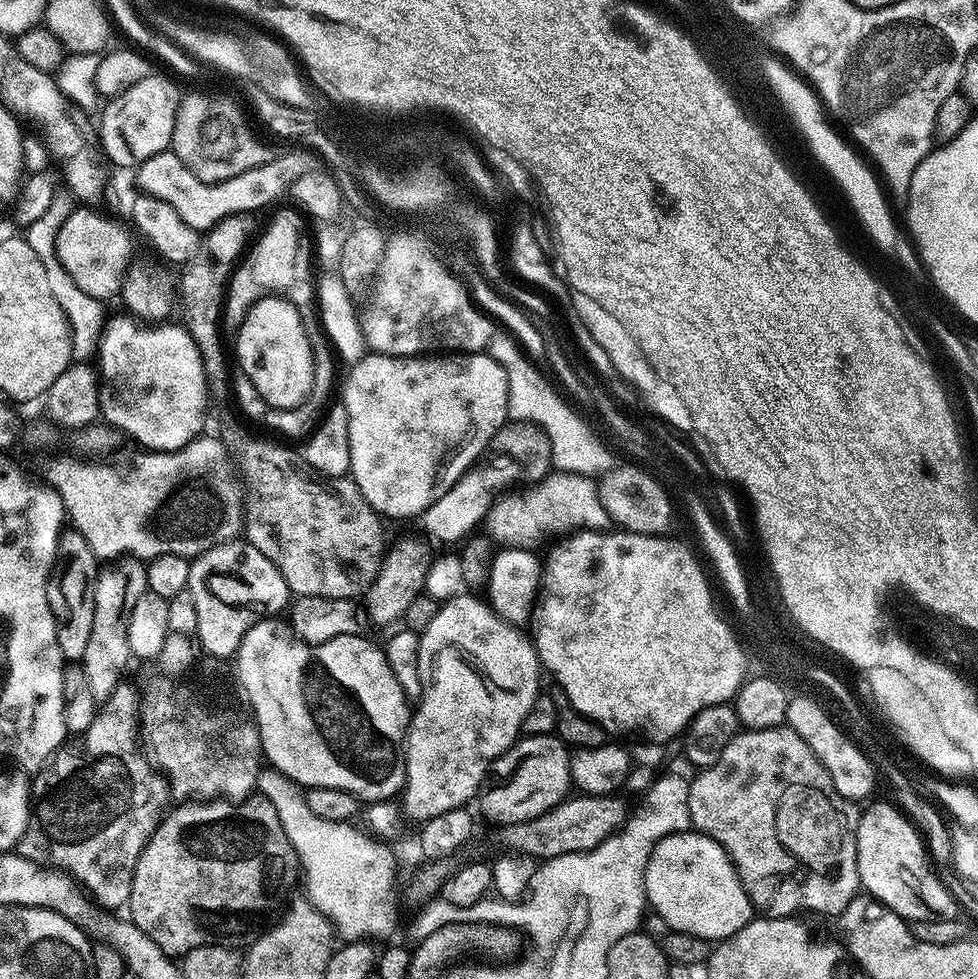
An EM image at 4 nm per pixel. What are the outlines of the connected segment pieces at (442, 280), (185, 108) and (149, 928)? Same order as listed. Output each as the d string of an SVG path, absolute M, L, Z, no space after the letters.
M408 236L391 237L387 241L387 252L381 262L378 281L374 286L377 312L372 312L363 321L367 347L373 353L385 356L415 356L436 354L447 350L452 354L484 352L494 331L492 316L485 314L474 303L465 281L451 271L439 259L420 249L416 240Z
M192 92L181 99L174 122L174 134L170 150L200 180L207 184L219 184L226 178L234 178L251 168L262 166L273 158L270 150L252 133L246 117L232 100L224 96L207 96L204 92Z
M217 798L203 802L180 802L175 805L177 808L172 813L169 811L157 823L155 832L149 838L148 845L142 850L142 854L136 863L126 911L129 912L127 912L127 915L132 923L138 926L138 930L142 930L147 936L154 938L154 942L158 942L158 946L162 946L162 950L166 955L180 958L183 957L185 952L189 952L191 948L197 948L203 944L231 945L233 943L231 940L236 940L239 936L247 934L248 927L251 926L256 912L260 912L264 908L264 899L267 898L268 891L283 878L284 871L288 868L288 859L292 860L294 853L291 842L287 838L287 832L283 829L282 822L280 821L281 809L276 804L275 806L272 805L268 800L256 799L249 798L233 802Z

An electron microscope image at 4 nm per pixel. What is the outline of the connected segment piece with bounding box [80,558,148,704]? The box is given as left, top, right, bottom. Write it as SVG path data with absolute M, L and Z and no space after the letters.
M120 558L107 566L101 567L100 573L96 575L93 629L86 645L86 653L80 661L87 681L90 682L90 692L98 704L107 702L125 677L123 674L126 666L132 660L128 618L134 610L134 602L138 602L138 598L148 591L148 569L145 561Z

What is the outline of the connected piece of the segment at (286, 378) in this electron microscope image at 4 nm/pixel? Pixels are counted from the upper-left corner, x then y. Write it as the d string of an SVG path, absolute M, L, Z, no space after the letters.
M269 294L254 301L235 333L236 360L272 410L295 410L313 395L314 358L306 330L291 300Z

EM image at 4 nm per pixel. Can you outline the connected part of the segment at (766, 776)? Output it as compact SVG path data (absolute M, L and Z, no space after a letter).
M781 726L778 728L754 728L751 730L737 731L736 736L728 743L726 750L722 750L722 758L714 762L709 768L699 769L690 780L690 818L692 828L695 831L703 832L711 840L716 840L726 850L726 854L732 859L732 864L740 875L742 886L746 894L752 899L753 909L760 912L764 918L792 918L796 912L817 912L820 916L839 917L846 906L861 891L860 875L858 874L858 862L856 861L856 831L860 821L861 809L857 801L842 798L830 778L830 774L822 766L822 762L798 738L793 728Z

